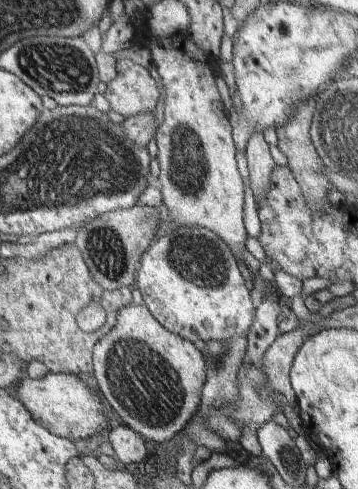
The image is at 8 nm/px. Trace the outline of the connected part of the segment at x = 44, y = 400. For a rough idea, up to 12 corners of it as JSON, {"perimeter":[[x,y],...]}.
{"perimeter":[[76,374],[25,377],[21,403],[57,436],[109,428],[107,407]]}

